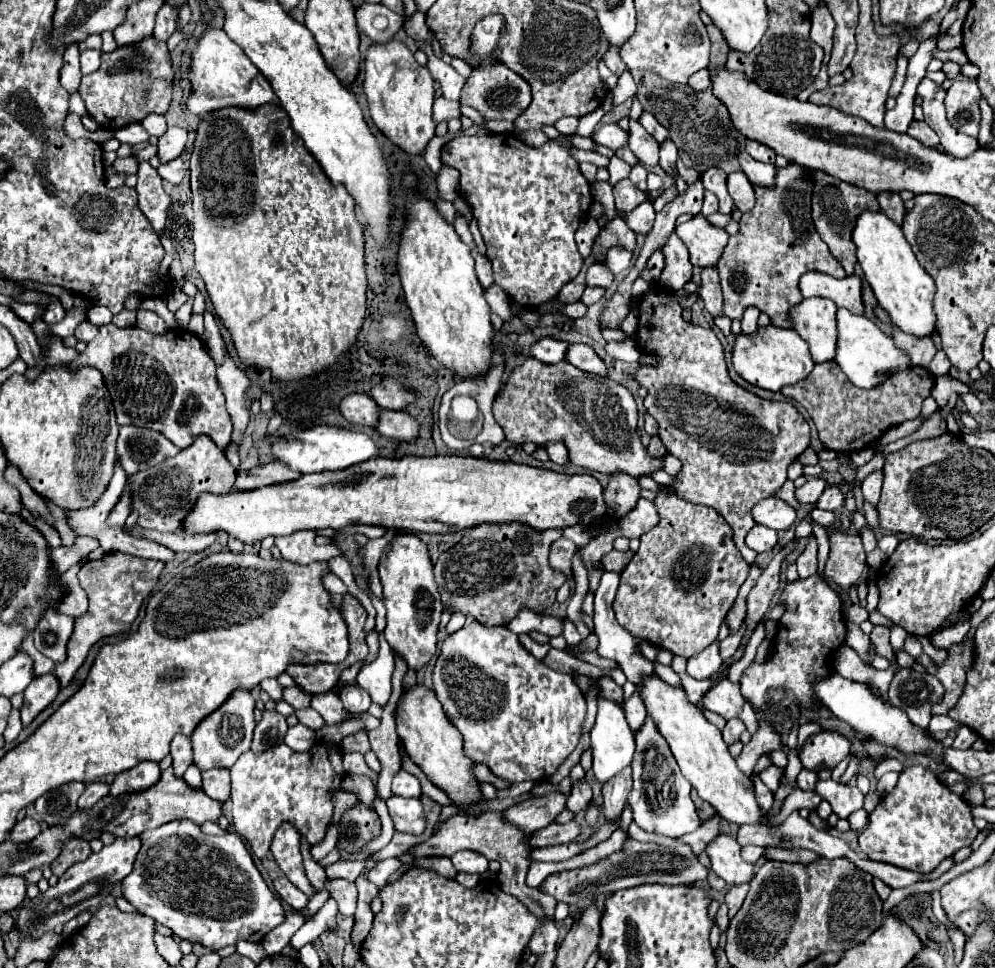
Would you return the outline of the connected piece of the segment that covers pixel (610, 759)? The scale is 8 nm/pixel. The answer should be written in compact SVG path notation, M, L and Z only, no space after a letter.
M595 680L595 690L597 690L597 718L595 718L595 724L593 724L593 730L591 730L593 772L595 772L599 782L607 782L617 772L621 772L625 766L631 764L631 758L633 758L633 752L635 752L635 740L633 740L633 732L629 730L629 724L625 720L623 706L603 698L597 680Z

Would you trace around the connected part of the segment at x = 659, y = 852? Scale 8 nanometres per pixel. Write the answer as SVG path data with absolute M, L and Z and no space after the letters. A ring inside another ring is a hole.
M627 838L623 842L623 848L587 868L577 868L577 870L565 870L551 874L543 880L541 890L545 894L551 894L559 902L565 904L577 904L585 898L595 898L599 894L611 894L621 888L633 888L639 884L693 884L693 882L703 882L707 880L707 868L697 860L695 852L689 846L659 846L655 842L637 842L633 838Z

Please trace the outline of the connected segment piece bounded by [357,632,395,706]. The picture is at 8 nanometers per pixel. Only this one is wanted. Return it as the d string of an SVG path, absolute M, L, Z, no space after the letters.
M379 636L379 653L377 660L363 666L357 674L357 684L369 692L371 700L379 706L385 706L389 702L392 693L392 674L394 670L395 656L383 636Z

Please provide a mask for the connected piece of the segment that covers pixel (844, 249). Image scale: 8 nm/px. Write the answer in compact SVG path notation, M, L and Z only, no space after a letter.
M813 170L813 178L815 178L815 182L813 182L813 222L815 222L815 228L821 236L821 240L829 246L829 252L841 262L847 276L851 276L855 262L857 262L855 244L851 240L853 226L855 226L859 214L863 214L865 210L879 210L877 198L873 192L867 192L867 190L851 186L847 182L835 180L833 176L819 172L819 170Z

